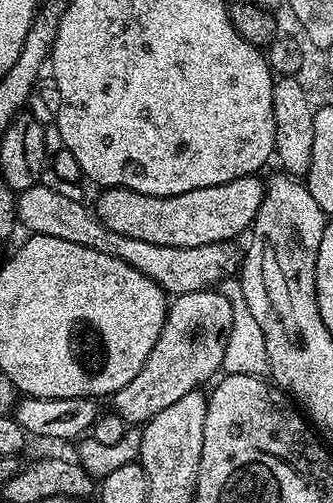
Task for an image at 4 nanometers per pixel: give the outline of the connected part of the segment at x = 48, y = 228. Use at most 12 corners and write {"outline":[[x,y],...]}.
{"outline":[[46,182],[18,193],[28,233],[121,258],[172,297],[234,277],[234,243],[125,238]]}

